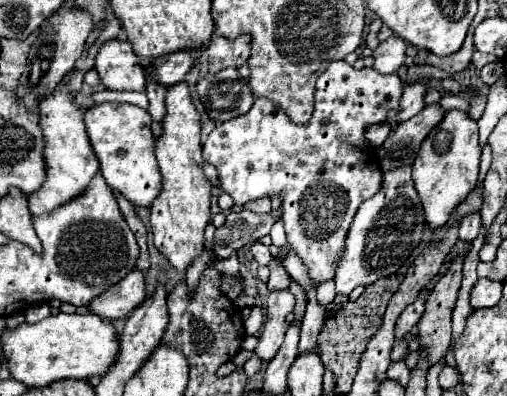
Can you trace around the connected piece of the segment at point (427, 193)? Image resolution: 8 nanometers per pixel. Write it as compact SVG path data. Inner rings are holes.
M460 109L446 111L444 119L432 129L432 133L428 133L426 141L422 141L412 165L412 179L420 193L426 223L430 227L442 227L448 221L452 209L476 187L480 153L478 123Z

